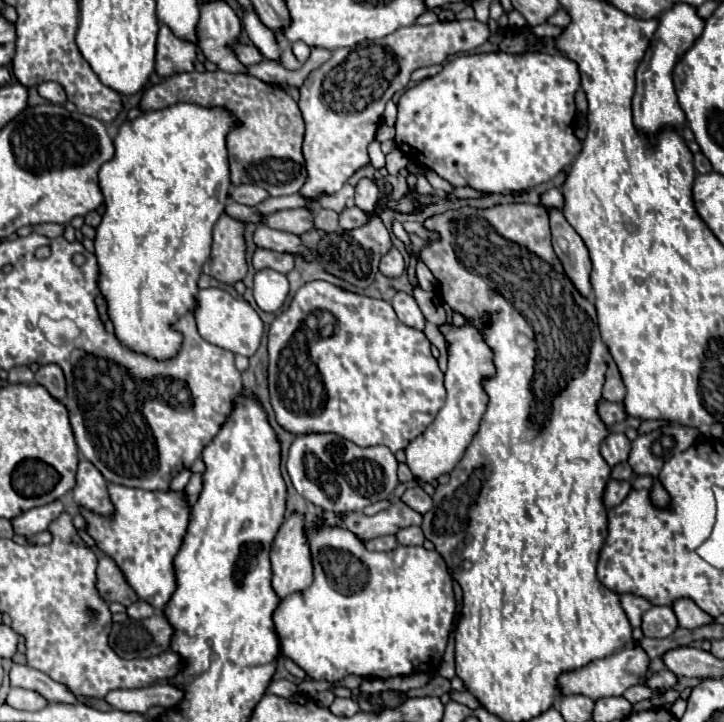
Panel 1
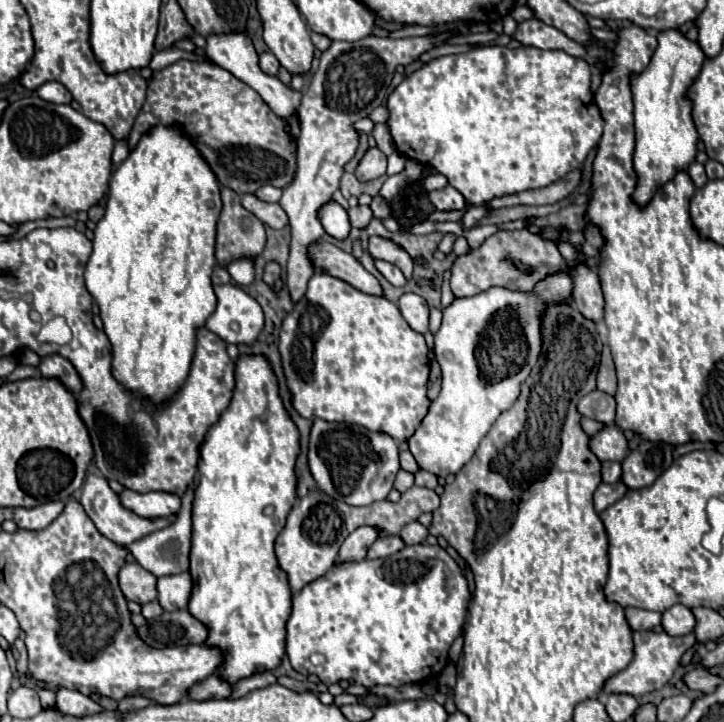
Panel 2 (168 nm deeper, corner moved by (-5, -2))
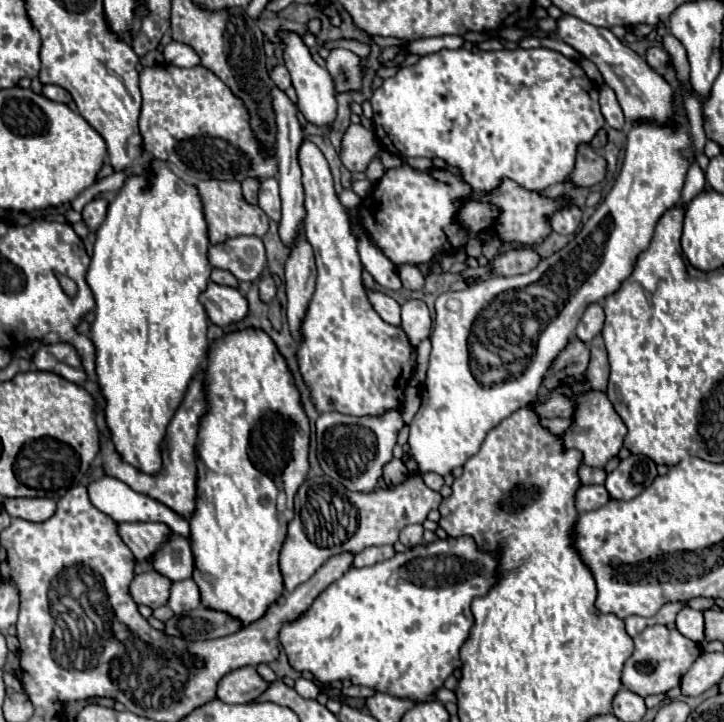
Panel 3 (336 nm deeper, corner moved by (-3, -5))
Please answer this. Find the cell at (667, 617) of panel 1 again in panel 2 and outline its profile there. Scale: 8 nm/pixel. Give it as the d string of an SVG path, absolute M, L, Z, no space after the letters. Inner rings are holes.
M675 605L667 611L663 611L663 629L669 633L669 635L687 635L693 631L695 627L695 617L693 617L693 611L689 607L683 607L683 605Z

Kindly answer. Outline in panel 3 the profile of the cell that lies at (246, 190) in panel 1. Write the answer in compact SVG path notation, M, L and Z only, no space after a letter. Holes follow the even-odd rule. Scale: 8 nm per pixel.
M275 178L261 182L259 206L271 220L275 220L275 222L281 220L281 198L279 198L279 184Z

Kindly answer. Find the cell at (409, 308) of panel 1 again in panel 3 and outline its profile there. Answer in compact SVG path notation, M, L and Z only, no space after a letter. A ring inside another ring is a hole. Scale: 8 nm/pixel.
M407 300L401 306L401 328L413 346L431 334L431 316L423 300Z

